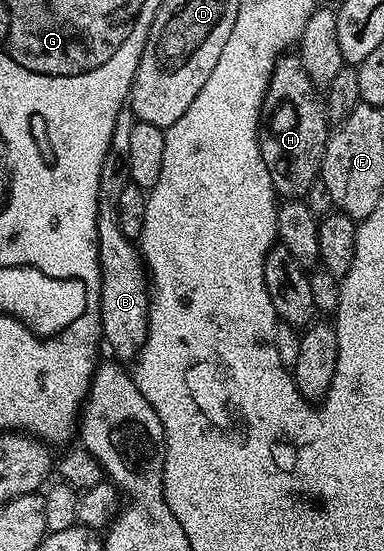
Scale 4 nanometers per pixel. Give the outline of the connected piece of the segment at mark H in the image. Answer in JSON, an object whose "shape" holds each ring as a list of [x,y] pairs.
{"shape":[[[284,54],[275,64],[271,86],[263,101],[263,116],[265,119],[259,130],[259,149],[269,170],[271,185],[280,197],[306,197],[323,170],[329,121],[324,97],[309,74],[305,74],[305,66],[298,54]]]}

